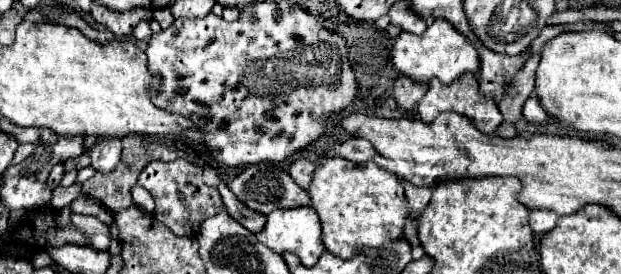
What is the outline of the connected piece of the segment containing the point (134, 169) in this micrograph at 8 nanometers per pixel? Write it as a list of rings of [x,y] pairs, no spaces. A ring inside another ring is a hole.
[[[140,136],[122,138],[120,164],[108,174],[96,172],[88,182],[82,184],[82,192],[86,196],[96,198],[112,212],[134,206],[132,188],[136,186],[136,180],[138,180],[138,174],[142,172],[142,168],[150,162],[150,158],[146,154],[148,146],[150,144],[144,144]]]

